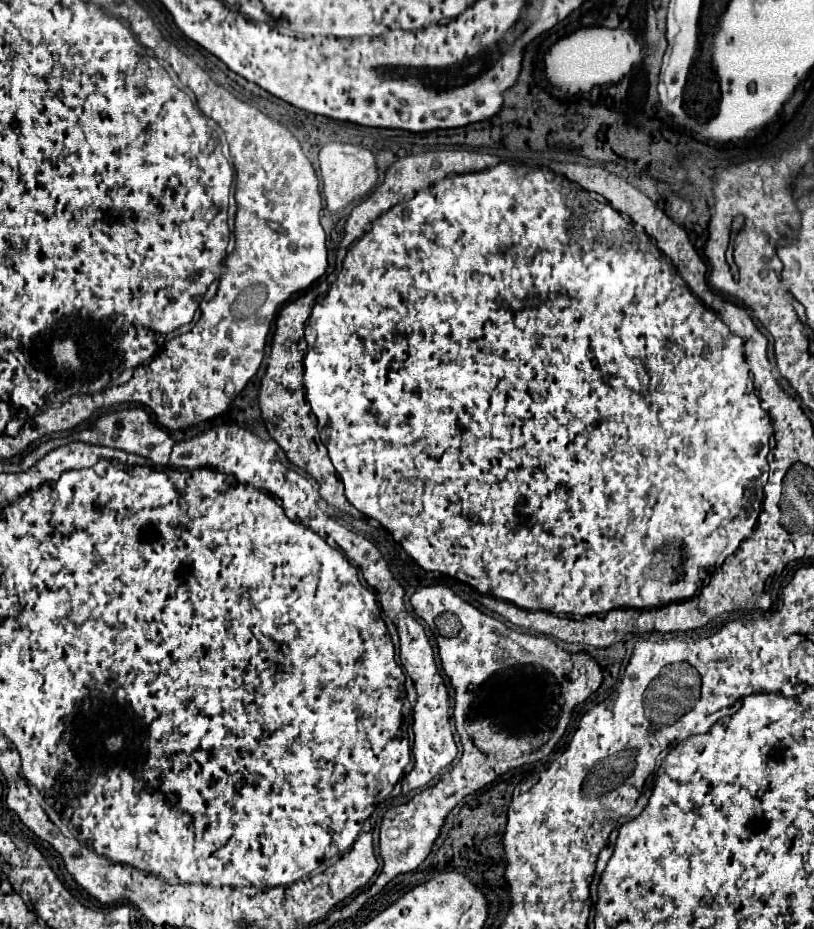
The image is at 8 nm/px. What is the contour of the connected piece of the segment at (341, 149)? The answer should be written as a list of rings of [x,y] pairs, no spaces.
[[[327,142],[319,150],[321,176],[323,176],[323,194],[327,208],[331,212],[345,208],[357,196],[365,196],[377,184],[377,162],[375,154],[359,144],[343,144],[343,142]]]

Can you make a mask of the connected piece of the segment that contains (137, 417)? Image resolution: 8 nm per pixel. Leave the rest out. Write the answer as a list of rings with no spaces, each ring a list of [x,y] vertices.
[[[141,406],[101,416],[99,418],[99,430],[87,428],[87,430],[77,434],[77,440],[89,442],[89,444],[101,444],[101,446],[109,446],[109,448],[119,448],[119,450],[125,450],[131,454],[139,454],[157,466],[165,466],[169,462],[171,450],[175,446],[175,440],[169,436],[169,432],[165,428],[159,428]]]

